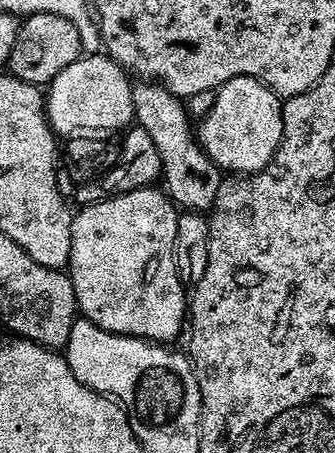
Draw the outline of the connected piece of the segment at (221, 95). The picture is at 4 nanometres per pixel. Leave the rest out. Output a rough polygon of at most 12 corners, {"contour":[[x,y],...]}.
{"contour":[[236,77],[212,94],[195,129],[229,175],[269,166],[283,135],[282,98]]}

